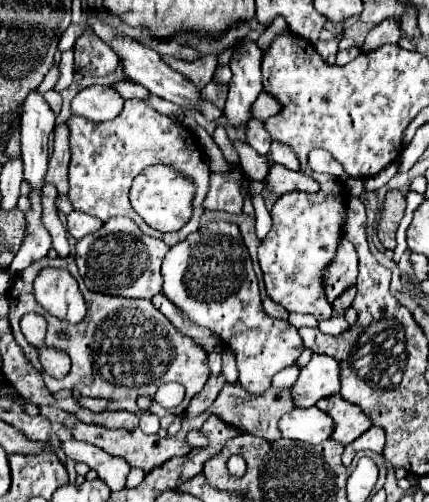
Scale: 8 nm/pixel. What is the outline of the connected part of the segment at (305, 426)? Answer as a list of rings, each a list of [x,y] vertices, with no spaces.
[[[317,406],[311,408],[293,408],[279,420],[281,436],[291,440],[301,440],[309,444],[321,444],[331,438],[335,422],[329,414],[323,414]]]

